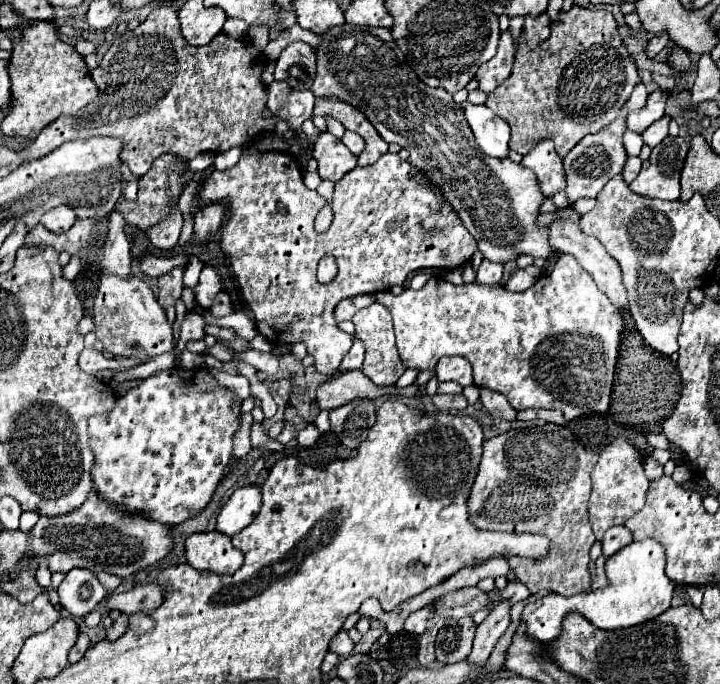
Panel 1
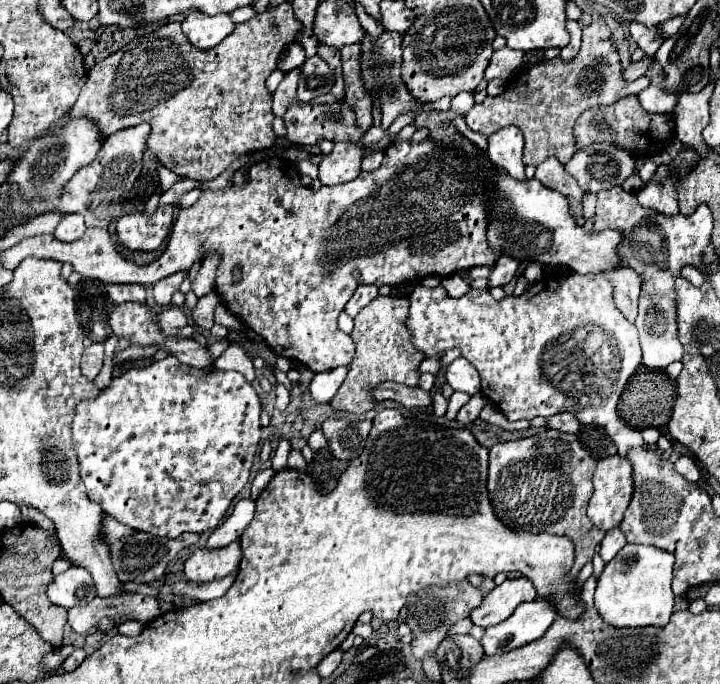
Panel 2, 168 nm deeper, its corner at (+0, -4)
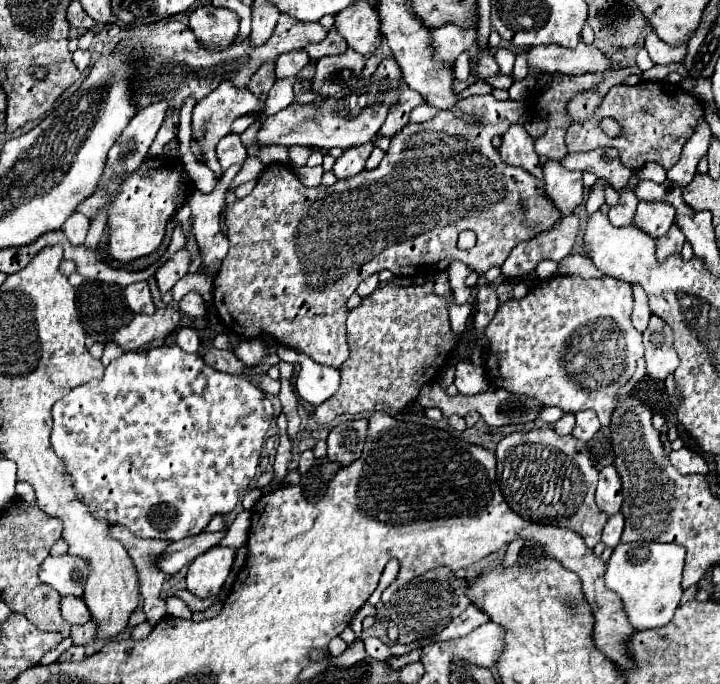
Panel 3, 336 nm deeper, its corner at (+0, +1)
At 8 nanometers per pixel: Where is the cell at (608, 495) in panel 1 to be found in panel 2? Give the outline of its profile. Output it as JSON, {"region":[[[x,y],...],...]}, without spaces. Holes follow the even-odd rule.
{"region":[[[609,456],[599,460],[593,478],[595,492],[589,502],[587,514],[591,522],[601,530],[611,530],[621,524],[633,494],[631,464],[621,456]]]}

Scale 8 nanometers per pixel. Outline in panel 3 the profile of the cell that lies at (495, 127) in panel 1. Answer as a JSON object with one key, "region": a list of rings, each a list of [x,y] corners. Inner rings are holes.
{"region":[[[511,125],[511,129],[507,129],[507,133],[503,135],[499,153],[507,165],[523,167],[537,179],[543,177],[539,157],[533,151],[533,137],[525,131],[523,125]]]}

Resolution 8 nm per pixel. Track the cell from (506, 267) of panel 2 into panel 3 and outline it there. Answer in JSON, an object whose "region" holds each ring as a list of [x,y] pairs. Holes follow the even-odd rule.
{"region":[[[575,213],[563,215],[549,231],[539,233],[539,237],[533,237],[529,241],[521,241],[501,265],[501,273],[507,279],[523,277],[531,273],[543,259],[561,261],[565,255],[571,253],[571,247],[575,245],[579,231],[581,231],[579,215]]]}

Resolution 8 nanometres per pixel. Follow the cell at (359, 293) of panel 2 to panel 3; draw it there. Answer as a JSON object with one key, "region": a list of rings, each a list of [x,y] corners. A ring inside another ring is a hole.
{"region":[[[371,275],[371,277],[367,277],[367,279],[357,287],[357,295],[359,295],[359,297],[367,297],[377,285],[379,285],[379,277],[377,277],[377,275]]]}

